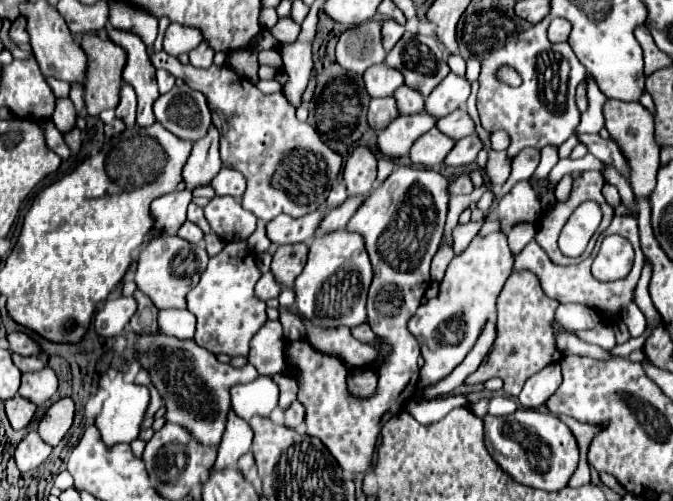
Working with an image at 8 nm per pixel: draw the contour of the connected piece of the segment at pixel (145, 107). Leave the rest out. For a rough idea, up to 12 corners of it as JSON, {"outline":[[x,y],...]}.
{"outline":[[107,28],[127,52],[123,80],[137,92],[137,126],[155,122],[155,68],[133,32]]}

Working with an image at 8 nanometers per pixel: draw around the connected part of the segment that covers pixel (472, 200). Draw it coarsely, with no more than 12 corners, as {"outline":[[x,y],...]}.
{"outline":[[485,186],[469,196],[451,196],[441,244],[453,244],[459,214],[479,201]]}

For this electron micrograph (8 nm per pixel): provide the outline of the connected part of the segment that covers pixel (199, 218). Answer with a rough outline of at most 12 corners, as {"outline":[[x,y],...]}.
{"outline":[[189,204],[187,220],[197,224],[205,234],[211,232],[203,208]]}

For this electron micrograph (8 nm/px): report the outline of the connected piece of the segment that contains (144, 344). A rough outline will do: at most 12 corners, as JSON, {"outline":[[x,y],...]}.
{"outline":[[137,336],[165,422],[219,448],[231,386],[259,376],[195,340]]}

